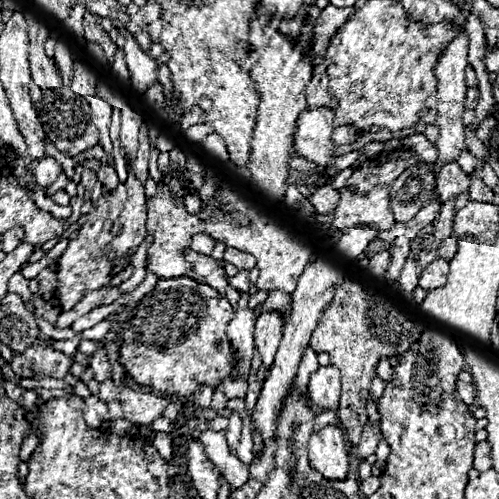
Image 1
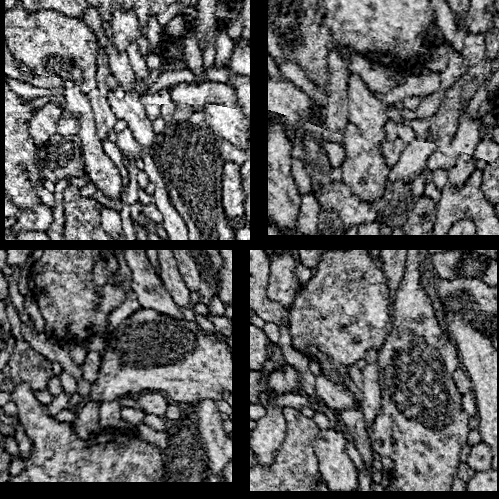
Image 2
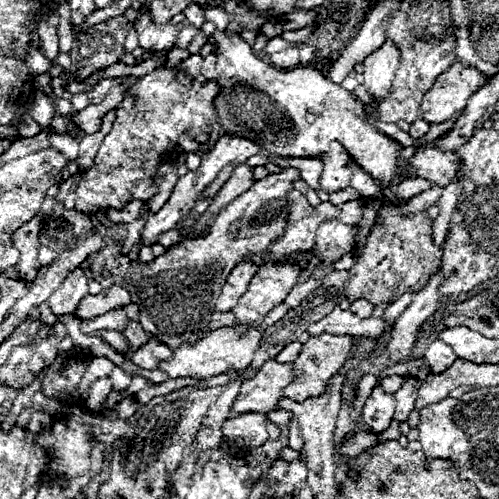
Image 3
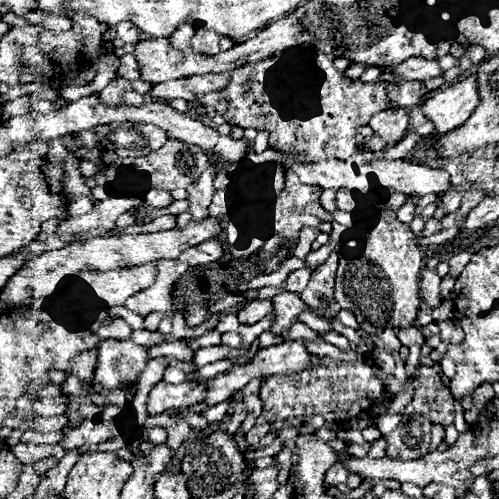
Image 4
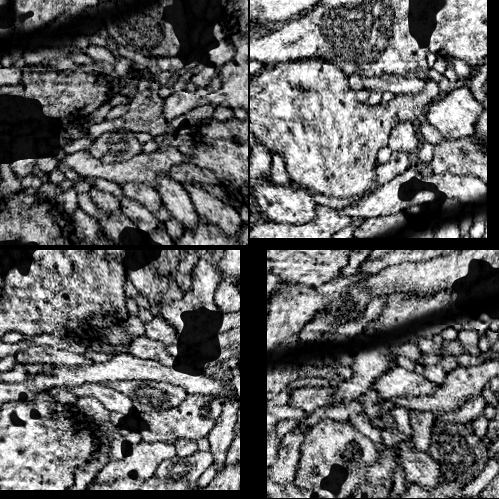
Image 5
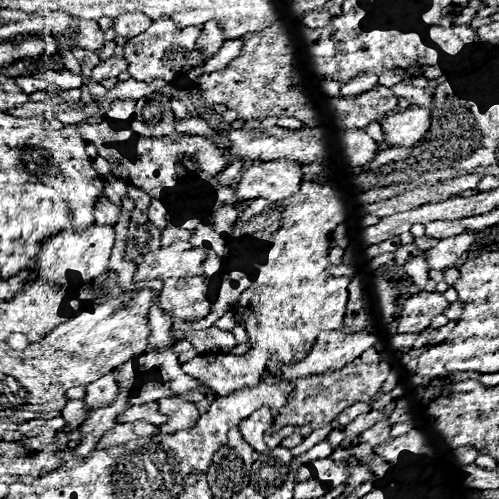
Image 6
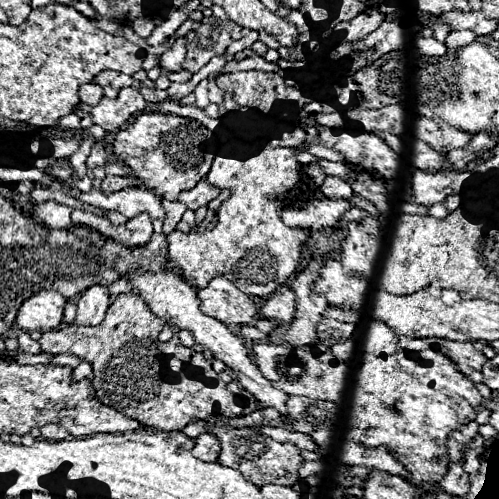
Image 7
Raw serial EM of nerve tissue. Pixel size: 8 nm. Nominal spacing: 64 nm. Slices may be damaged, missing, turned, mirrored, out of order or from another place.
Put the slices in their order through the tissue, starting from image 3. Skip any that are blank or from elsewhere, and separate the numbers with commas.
3, 2, 5, 4, 1, 7, 6

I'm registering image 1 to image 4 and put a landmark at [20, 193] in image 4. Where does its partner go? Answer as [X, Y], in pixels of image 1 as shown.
[384, 81]

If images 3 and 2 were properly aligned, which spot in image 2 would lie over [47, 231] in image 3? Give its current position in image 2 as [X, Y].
[59, 147]

